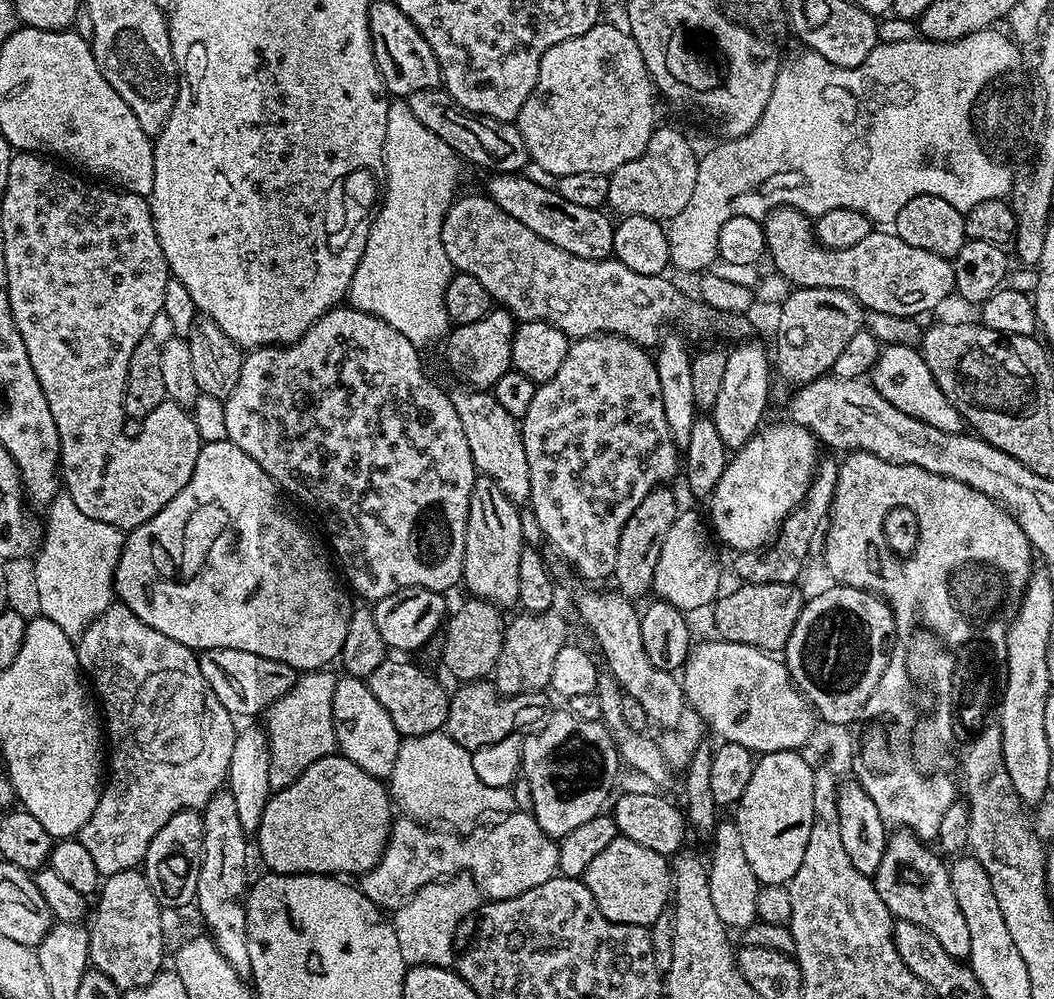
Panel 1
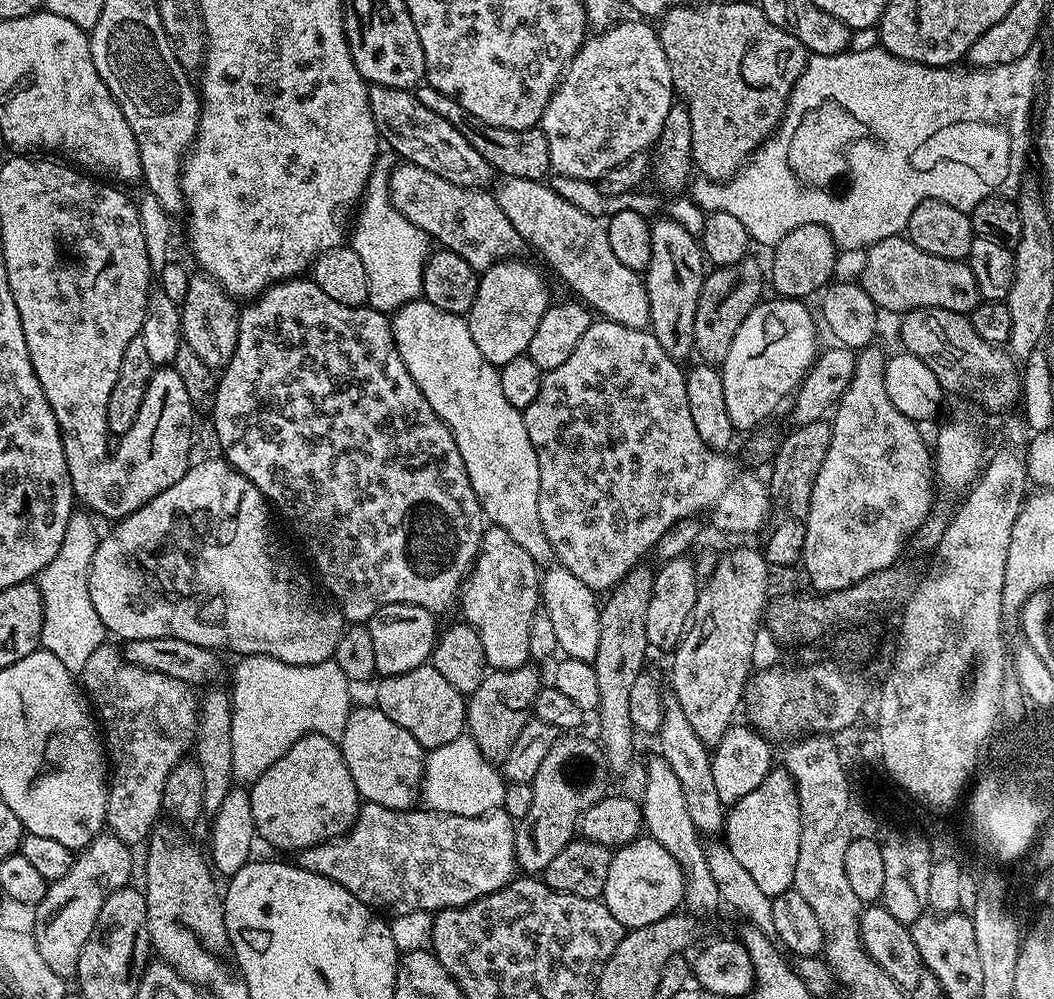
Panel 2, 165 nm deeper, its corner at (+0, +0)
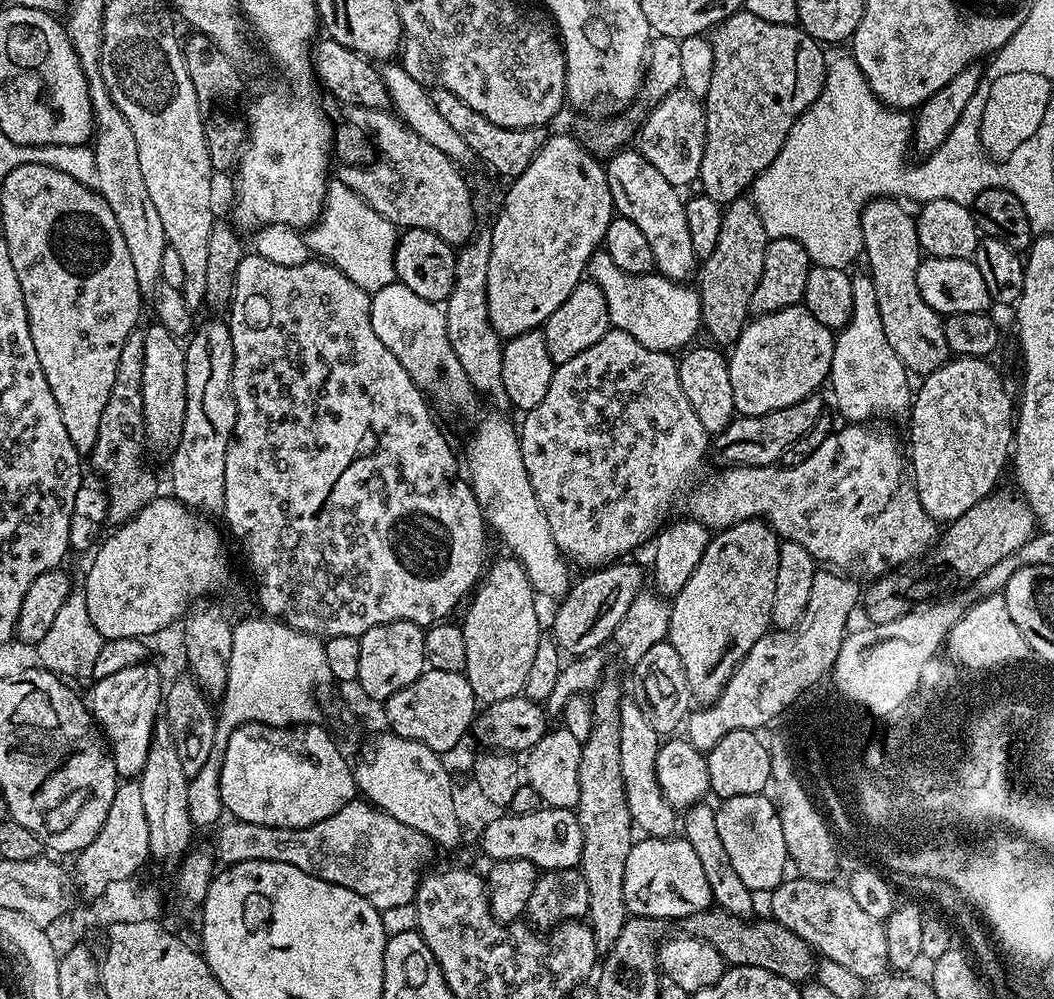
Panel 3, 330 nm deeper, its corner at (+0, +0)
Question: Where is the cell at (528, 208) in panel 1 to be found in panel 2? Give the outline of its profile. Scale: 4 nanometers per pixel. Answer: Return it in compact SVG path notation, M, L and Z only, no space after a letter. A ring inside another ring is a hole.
M373 84L368 90L368 101L376 135L401 161L422 166L422 170L430 170L430 174L438 174L438 178L446 178L454 186L484 190L493 183L494 169L490 162L446 118L422 106L415 91Z

